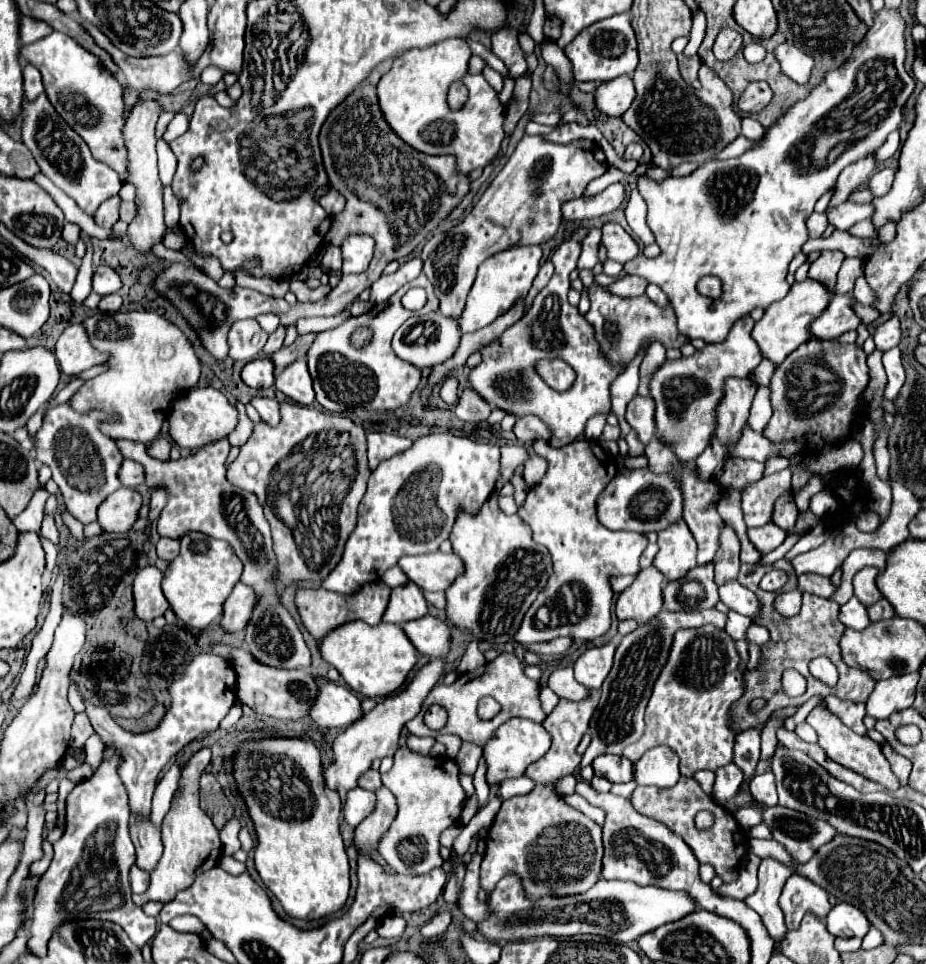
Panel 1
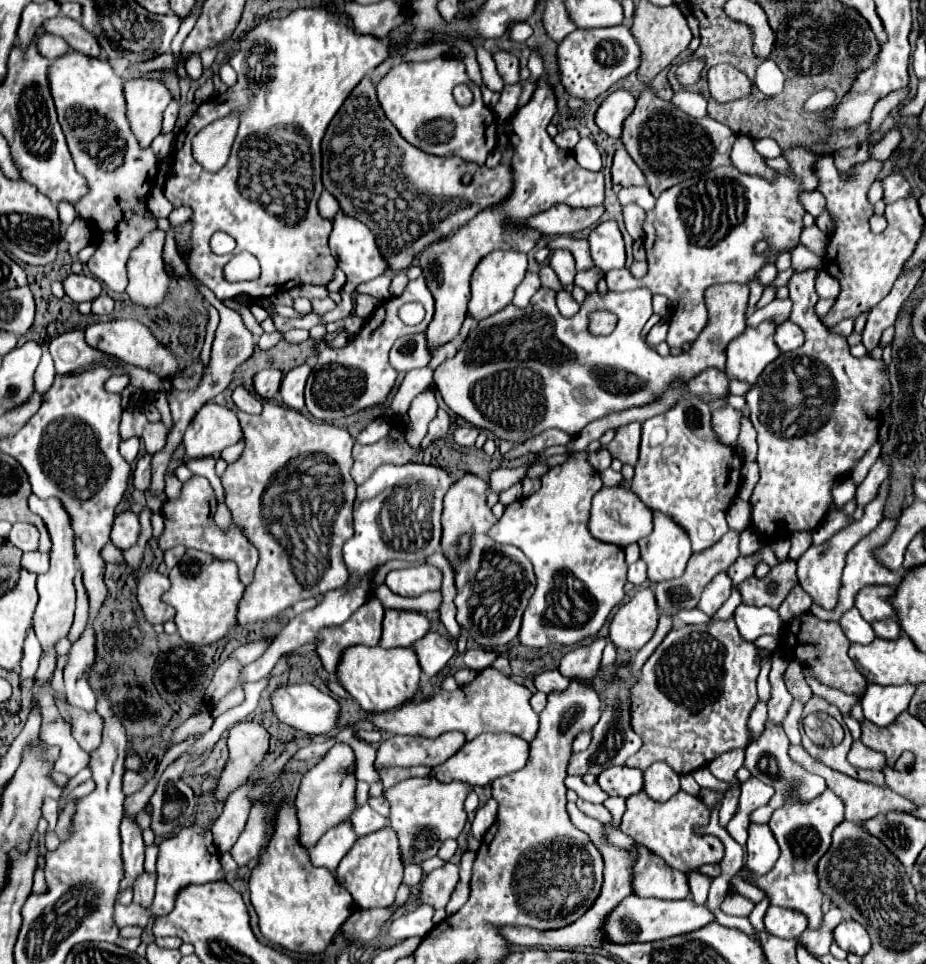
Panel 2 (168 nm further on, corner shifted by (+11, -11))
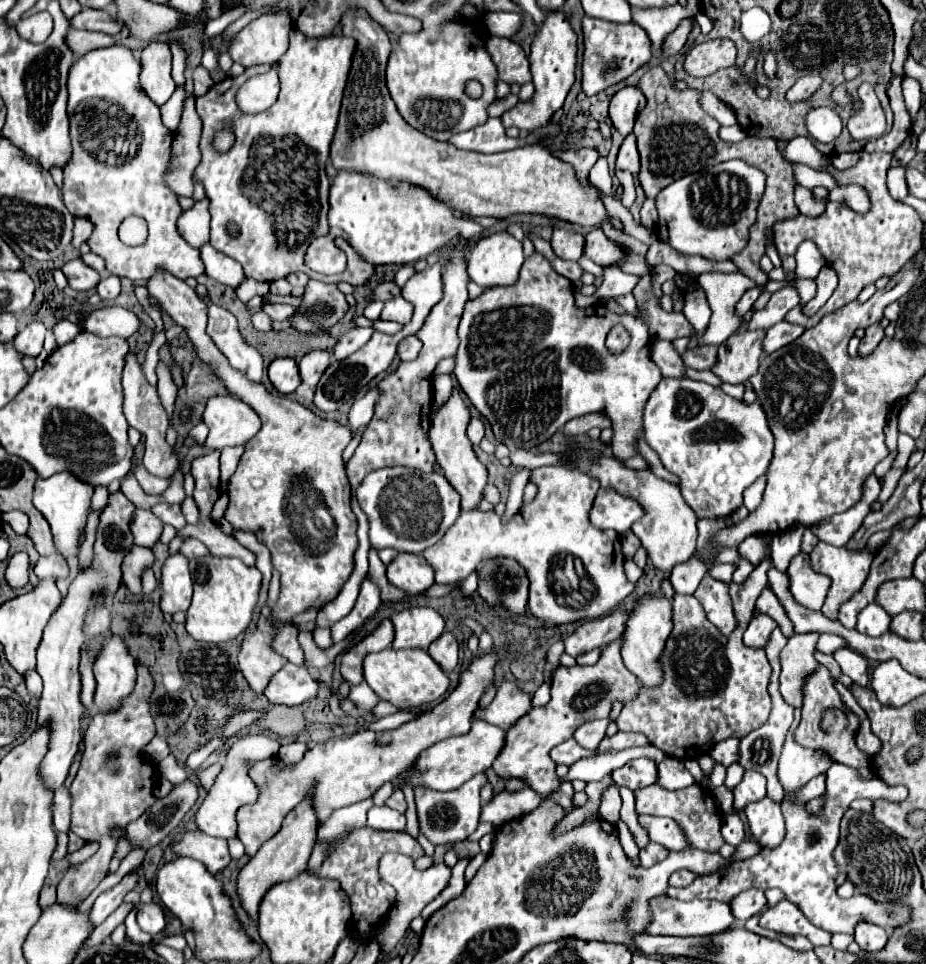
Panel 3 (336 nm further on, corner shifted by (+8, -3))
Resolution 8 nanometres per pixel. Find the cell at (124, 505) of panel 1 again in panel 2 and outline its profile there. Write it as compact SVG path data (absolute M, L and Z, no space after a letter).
M121 512L113 524L113 532L111 532L111 542L117 544L117 548L127 550L131 548L137 538L139 538L141 526L139 526L139 518L133 512Z

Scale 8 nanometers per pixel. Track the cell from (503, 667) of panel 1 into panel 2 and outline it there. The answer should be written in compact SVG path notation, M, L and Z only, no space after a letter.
M485 668L483 672L477 674L477 678L469 686L461 686L455 692L443 690L441 694L429 700L409 702L391 712L369 714L369 722L375 728L385 730L389 734L411 734L411 736L419 734L419 736L435 738L443 732L459 730L467 736L467 740L473 740L483 732L491 732L491 734L505 732L531 742L533 736L537 734L539 716L529 706L529 698L531 692L525 686L513 682L511 678L503 676L495 668Z

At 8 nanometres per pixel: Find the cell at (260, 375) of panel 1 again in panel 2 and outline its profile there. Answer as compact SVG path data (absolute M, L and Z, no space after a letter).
M277 368L261 370L261 372L255 376L255 390L257 390L257 394L259 394L261 398L265 398L265 400L271 400L271 398L279 392L281 378L283 378L283 372L277 370Z

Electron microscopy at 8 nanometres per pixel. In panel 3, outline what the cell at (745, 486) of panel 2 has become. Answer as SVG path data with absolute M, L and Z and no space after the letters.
M760 476L760 480L756 480L756 484L754 484L752 488L746 488L746 492L744 492L744 506L746 506L748 510L754 510L754 508L760 504L764 486L766 486L766 478Z

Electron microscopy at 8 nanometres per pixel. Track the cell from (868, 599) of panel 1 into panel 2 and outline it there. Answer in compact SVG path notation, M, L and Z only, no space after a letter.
M869 586L857 594L855 606L861 612L861 616L865 616L865 620L869 622L895 618L897 610L889 602L893 592L895 592L893 586Z

